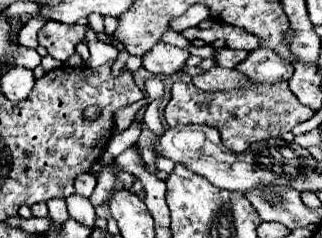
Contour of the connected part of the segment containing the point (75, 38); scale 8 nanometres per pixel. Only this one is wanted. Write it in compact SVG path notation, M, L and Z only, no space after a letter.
M48 21L40 33L38 43L48 49L48 53L58 61L68 61L76 53L76 45L84 41L88 31L88 25L78 23L60 23L60 21Z

